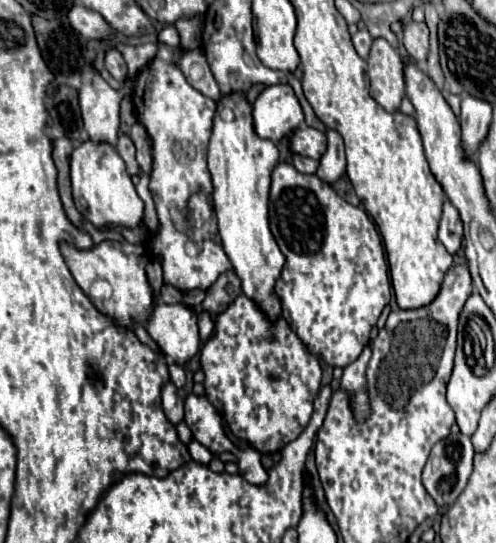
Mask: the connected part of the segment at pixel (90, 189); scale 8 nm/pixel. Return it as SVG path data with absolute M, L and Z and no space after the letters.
M86 140L78 148L74 148L70 156L70 178L72 178L72 194L76 208L96 228L140 224L144 202L136 194L130 174L126 172L124 160L120 158L120 154L112 144Z

